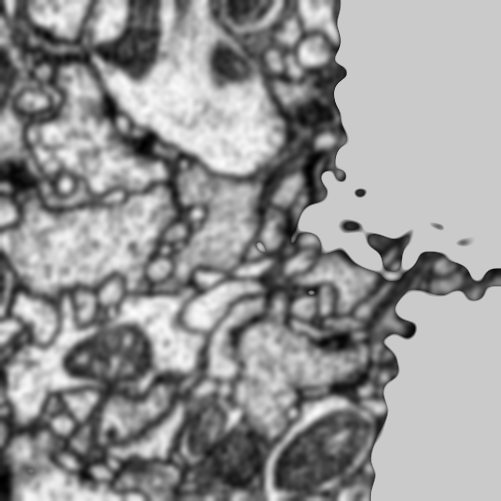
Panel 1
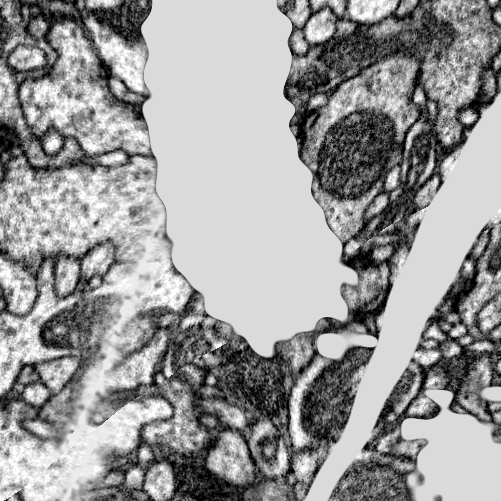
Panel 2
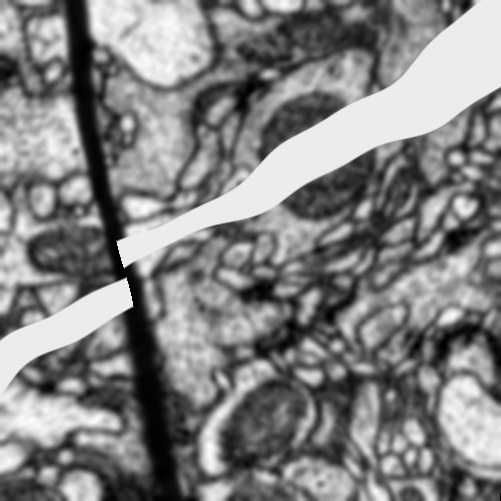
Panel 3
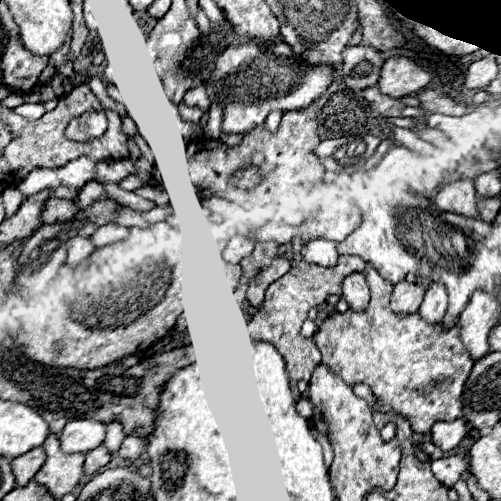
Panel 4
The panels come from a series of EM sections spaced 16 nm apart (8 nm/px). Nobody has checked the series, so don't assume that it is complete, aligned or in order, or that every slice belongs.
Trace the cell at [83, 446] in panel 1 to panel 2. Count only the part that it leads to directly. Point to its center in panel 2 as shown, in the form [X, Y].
[55, 413]

